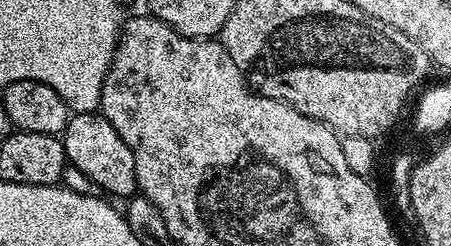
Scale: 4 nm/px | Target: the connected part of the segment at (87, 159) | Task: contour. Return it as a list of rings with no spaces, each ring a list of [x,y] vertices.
[[[100,112],[72,114],[63,140],[66,162],[83,171],[102,194],[110,198],[128,199],[138,192],[135,159],[131,155],[131,147],[127,147],[123,139],[119,139],[119,131],[115,131],[115,127],[111,127],[111,123],[107,123],[107,119],[102,117]]]

